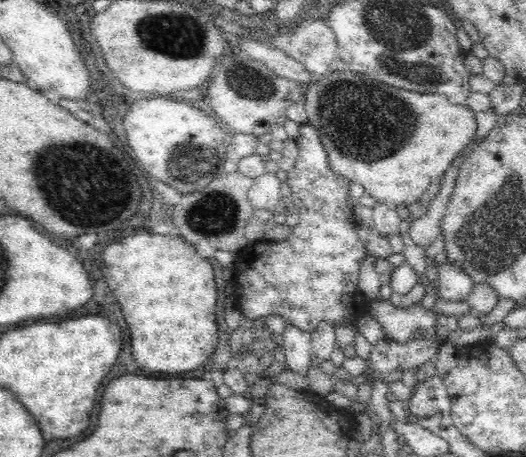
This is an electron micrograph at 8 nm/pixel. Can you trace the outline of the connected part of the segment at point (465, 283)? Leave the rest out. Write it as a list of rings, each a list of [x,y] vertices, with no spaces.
[[[447,261],[439,265],[438,276],[438,297],[449,301],[467,300],[475,284],[461,266],[449,264]]]

